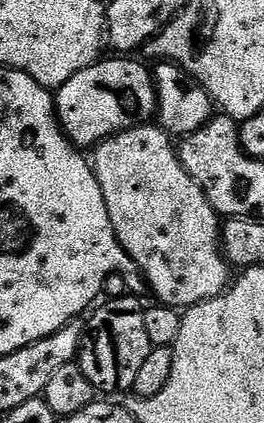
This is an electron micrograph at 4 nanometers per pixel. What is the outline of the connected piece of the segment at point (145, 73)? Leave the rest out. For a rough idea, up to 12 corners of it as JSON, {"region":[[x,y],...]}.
{"region":[[100,60],[57,91],[68,139],[94,149],[156,118],[149,67]]}

